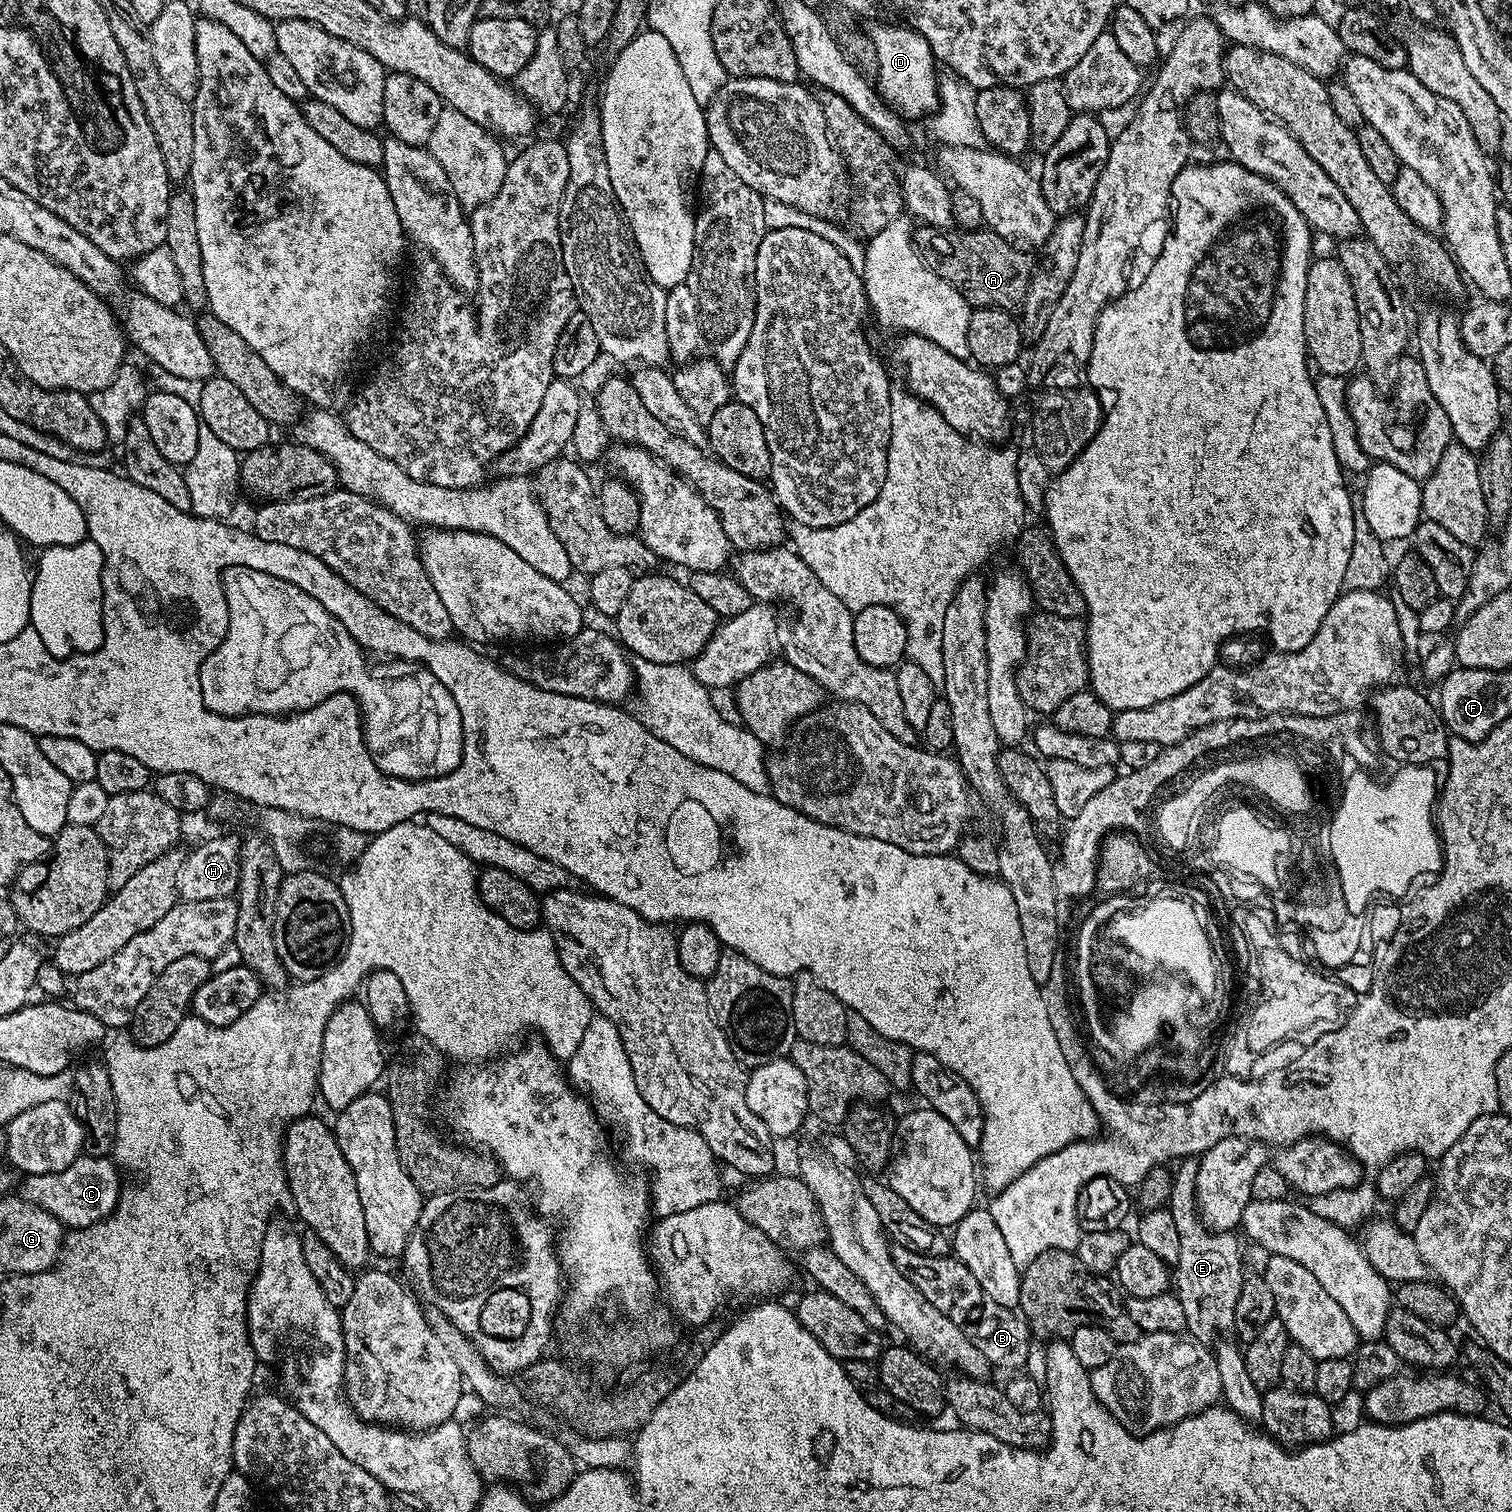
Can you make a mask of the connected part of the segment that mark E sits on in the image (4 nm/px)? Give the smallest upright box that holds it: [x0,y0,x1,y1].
[1166,1157,1246,1344]

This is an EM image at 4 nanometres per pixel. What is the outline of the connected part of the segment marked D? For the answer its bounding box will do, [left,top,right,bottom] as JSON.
[866,24,941,118]

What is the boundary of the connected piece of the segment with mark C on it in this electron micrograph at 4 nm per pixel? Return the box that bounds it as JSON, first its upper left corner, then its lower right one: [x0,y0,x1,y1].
[18,1154,122,1229]

